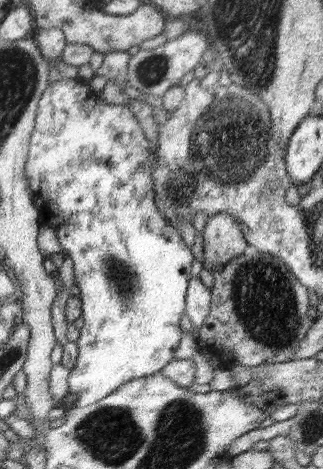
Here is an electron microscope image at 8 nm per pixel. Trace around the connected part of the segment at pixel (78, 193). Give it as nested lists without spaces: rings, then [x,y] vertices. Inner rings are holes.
[[[66,78],[53,83],[49,83],[43,92],[35,115],[35,127],[29,139],[29,152],[25,161],[25,171],[23,176],[32,192],[33,203],[39,208],[40,225],[48,225],[57,230],[57,238],[61,244],[61,252],[65,256],[71,257],[73,262],[75,284],[79,287],[82,303],[82,316],[84,324],[79,330],[80,336],[77,340],[78,356],[76,364],[70,370],[68,380],[68,393],[60,402],[61,407],[69,411],[77,407],[87,407],[97,403],[97,401],[107,398],[125,383],[130,383],[133,379],[150,377],[160,372],[175,357],[175,351],[179,347],[182,329],[180,327],[181,318],[185,315],[187,287],[193,276],[191,275],[191,263],[193,263],[193,252],[183,241],[179,230],[171,225],[163,213],[159,211],[155,203],[155,191],[153,191],[151,160],[151,142],[147,140],[143,128],[139,125],[139,120],[130,110],[129,105],[116,105],[106,103],[95,94],[86,81],[77,81],[76,78]]]

